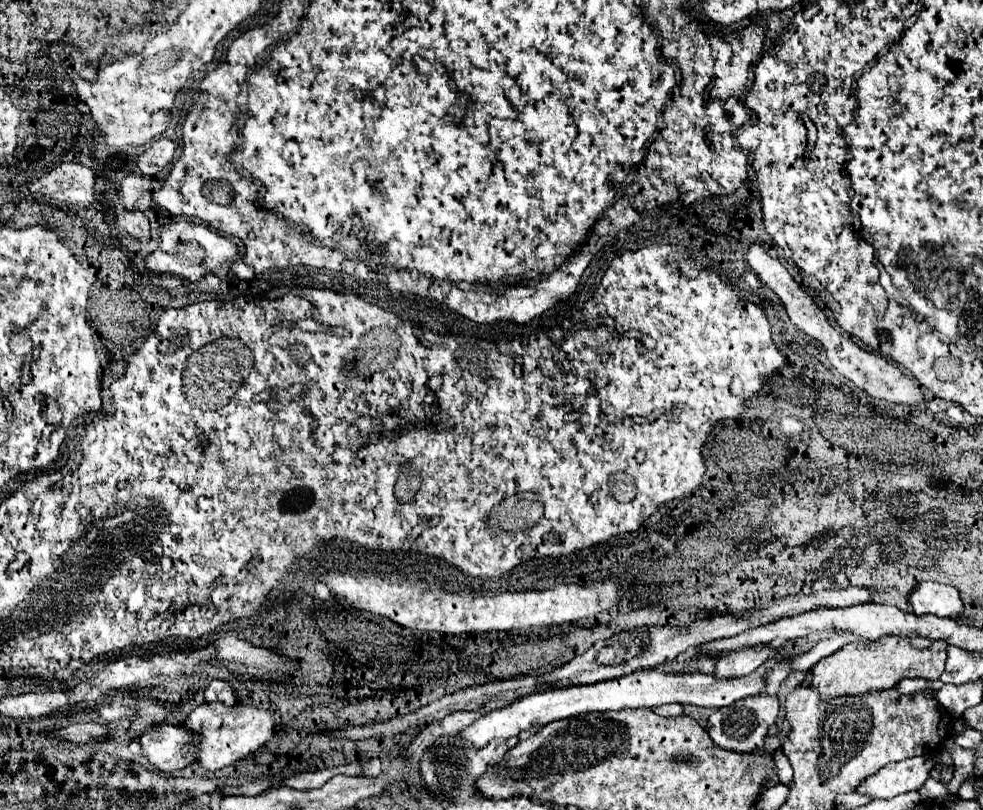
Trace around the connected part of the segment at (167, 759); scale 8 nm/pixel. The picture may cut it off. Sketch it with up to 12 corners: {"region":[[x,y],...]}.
{"region":[[183,726],[145,732],[141,748],[155,770],[175,772],[193,762],[181,748],[197,736]]}

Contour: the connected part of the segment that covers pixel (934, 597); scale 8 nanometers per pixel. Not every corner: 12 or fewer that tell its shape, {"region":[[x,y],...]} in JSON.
{"region":[[921,582],[909,596],[915,614],[963,614],[959,590]]}

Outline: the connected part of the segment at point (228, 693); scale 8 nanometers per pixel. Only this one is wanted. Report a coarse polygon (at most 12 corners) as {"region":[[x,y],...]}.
{"region":[[213,680],[205,690],[205,702],[237,704],[227,682]]}

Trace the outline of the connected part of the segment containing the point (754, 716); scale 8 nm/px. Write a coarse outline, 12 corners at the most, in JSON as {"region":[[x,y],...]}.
{"region":[[777,696],[715,710],[707,734],[725,750],[755,752],[779,714]]}

